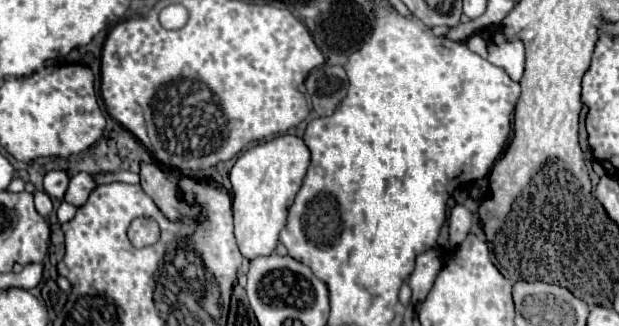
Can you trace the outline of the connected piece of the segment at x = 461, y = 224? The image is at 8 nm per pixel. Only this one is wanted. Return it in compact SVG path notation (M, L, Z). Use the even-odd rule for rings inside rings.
M455 205L449 215L449 239L451 247L457 247L469 233L473 221L473 213L465 205Z

